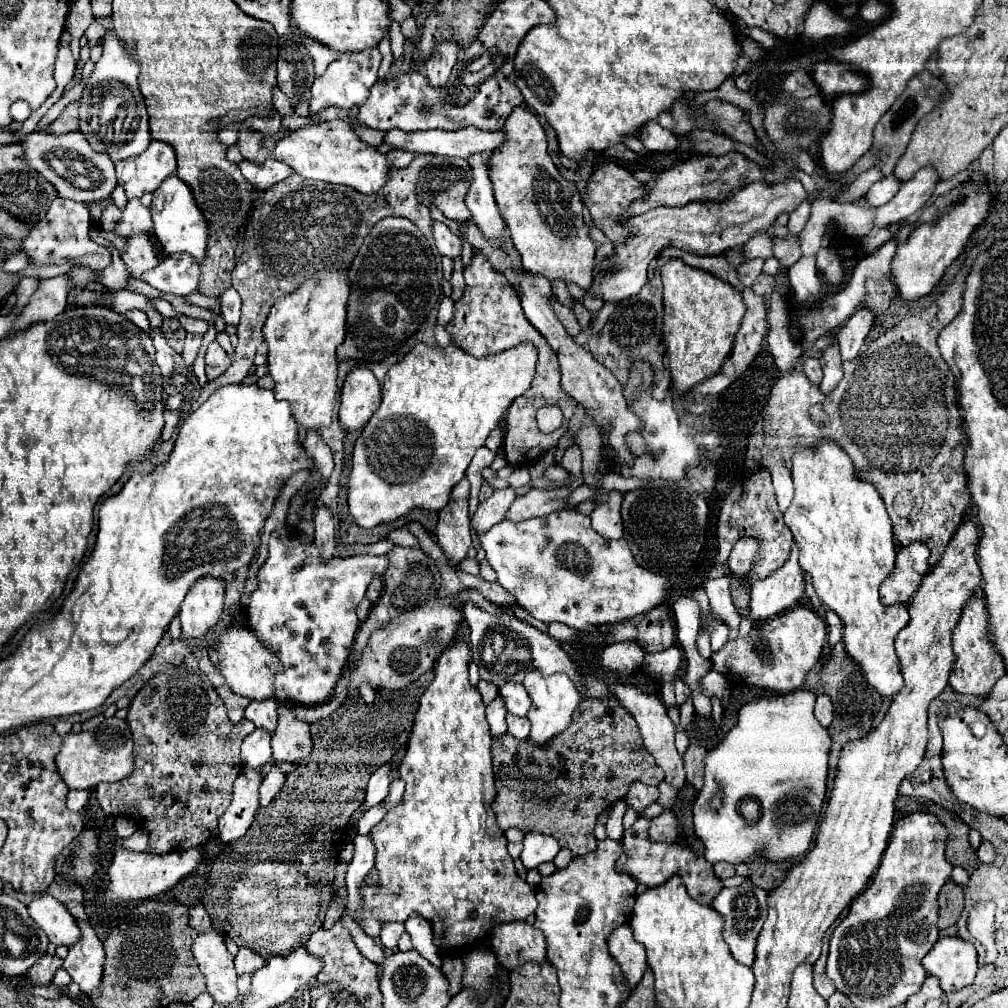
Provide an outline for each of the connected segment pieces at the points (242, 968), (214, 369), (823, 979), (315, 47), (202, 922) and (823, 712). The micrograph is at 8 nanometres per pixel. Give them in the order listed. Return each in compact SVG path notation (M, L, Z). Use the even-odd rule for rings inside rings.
M240 947L238 955L234 957L234 965L236 965L236 973L244 975L244 973L250 973L250 971L256 971L256 969L264 967L266 959L260 957L258 953L254 953L248 947Z
M212 341L208 345L208 351L206 351L206 375L208 379L214 379L218 377L220 373L224 373L230 365L230 355L220 347L218 341Z
M826 973L824 975L816 975L814 977L814 987L816 987L816 991L824 997L824 999L828 999L834 991L836 991L836 987L832 985L832 981L826 977Z
M302 37L302 41L304 41L304 45L308 47L308 51L310 51L312 59L314 59L314 71L316 71L316 75L322 75L322 73L326 71L326 67L328 67L336 57L340 57L340 53L328 49L326 45L320 45L320 43L314 41L314 39Z
M194 905L194 907L190 907L190 909L188 909L188 913L190 913L190 925L192 925L198 933L212 929L210 915L204 911L204 907L202 907L202 905Z
M818 695L816 699L816 709L814 709L814 717L828 727L832 723L832 701L826 695Z

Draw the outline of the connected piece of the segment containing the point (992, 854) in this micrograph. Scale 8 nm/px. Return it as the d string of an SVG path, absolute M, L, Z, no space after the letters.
M982 841L980 849L978 849L978 857L980 857L980 861L982 861L982 863L986 863L986 865L988 865L988 863L992 863L992 861L996 859L996 851L992 849L992 843L988 843L988 841L984 843L984 841Z

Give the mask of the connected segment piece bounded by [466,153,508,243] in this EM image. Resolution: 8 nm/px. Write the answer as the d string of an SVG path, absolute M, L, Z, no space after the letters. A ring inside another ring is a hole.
M472 153L472 157L468 157L466 161L472 169L472 187L466 193L466 207L472 213L472 221L476 223L484 239L504 243L508 239L506 223L500 217L500 209L494 201L492 185L488 179L486 155Z

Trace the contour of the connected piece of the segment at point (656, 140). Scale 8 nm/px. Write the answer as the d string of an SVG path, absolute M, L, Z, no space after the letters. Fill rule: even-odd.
M648 121L644 127L640 127L636 137L644 143L644 147L648 151L664 153L664 151L676 151L678 149L676 135L668 129L664 129L662 125L658 125L656 121Z

